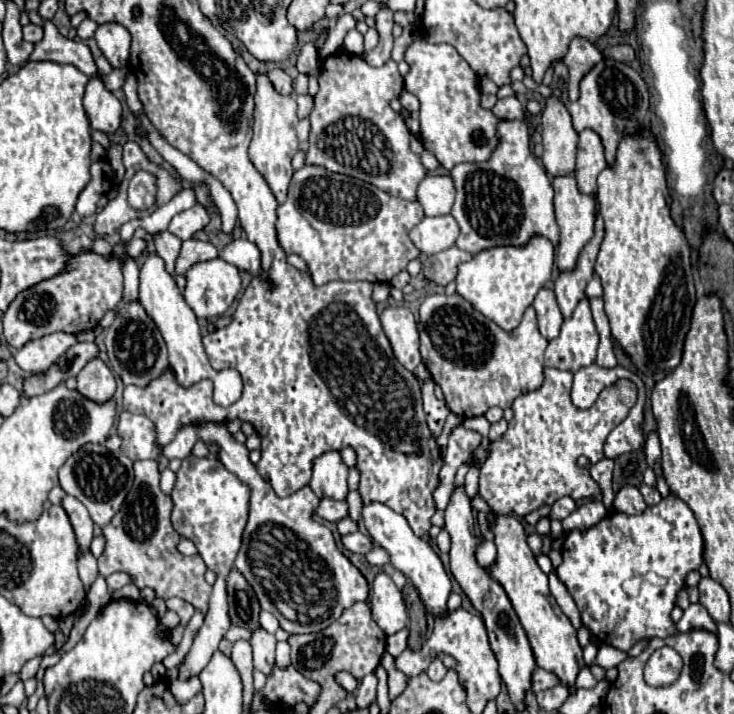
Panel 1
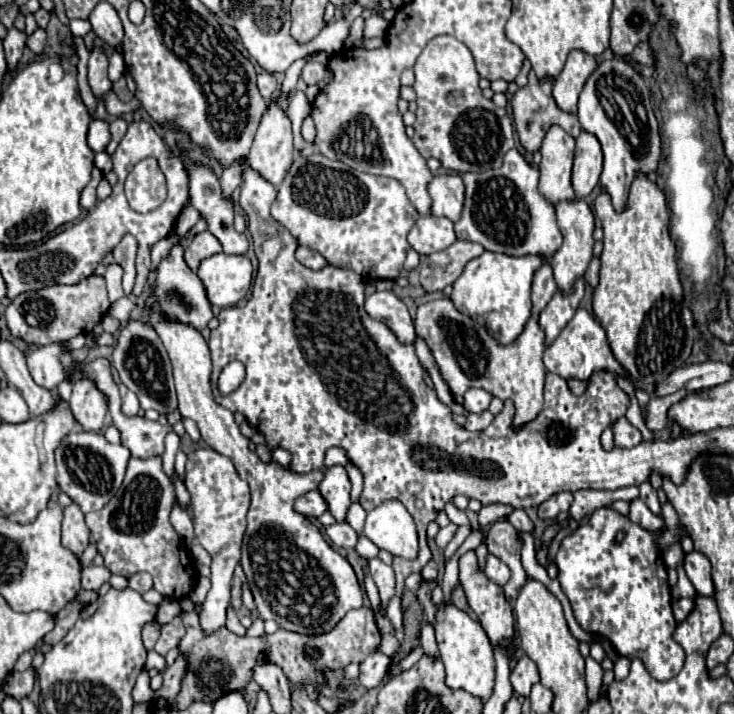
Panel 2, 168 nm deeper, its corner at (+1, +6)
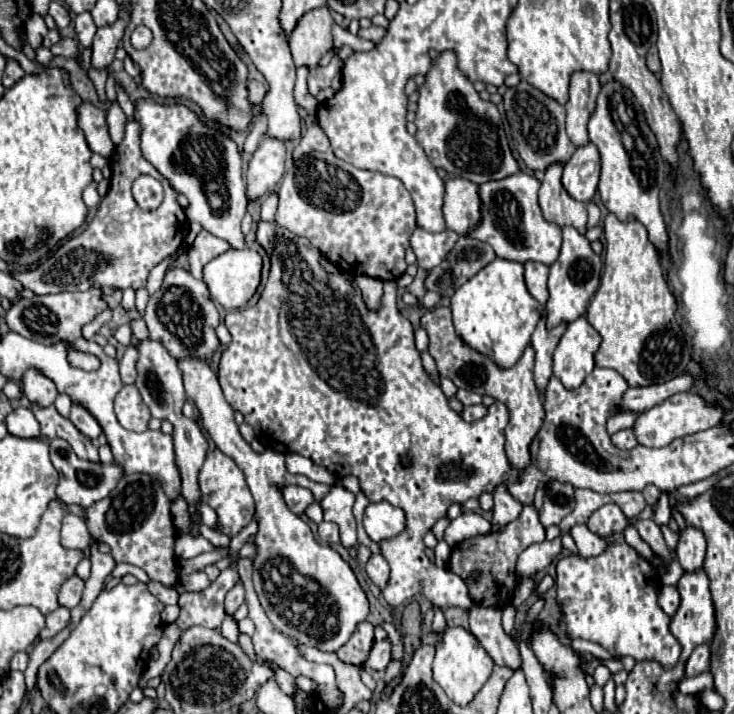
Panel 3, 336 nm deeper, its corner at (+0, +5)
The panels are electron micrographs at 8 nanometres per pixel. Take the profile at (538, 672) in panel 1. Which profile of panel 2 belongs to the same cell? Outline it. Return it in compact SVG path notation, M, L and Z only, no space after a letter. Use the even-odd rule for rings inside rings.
M522 656L516 662L516 666L514 666L512 674L510 674L510 682L512 682L514 690L520 696L528 696L530 688L540 682L540 678L538 678L538 666L534 666L534 662L530 658Z

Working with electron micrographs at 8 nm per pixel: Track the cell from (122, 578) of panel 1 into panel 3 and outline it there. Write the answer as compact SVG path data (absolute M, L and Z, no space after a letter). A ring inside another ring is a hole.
M73 575L71 579L67 579L67 583L63 583L59 591L59 605L75 607L79 605L81 595L83 595L83 581L77 575Z

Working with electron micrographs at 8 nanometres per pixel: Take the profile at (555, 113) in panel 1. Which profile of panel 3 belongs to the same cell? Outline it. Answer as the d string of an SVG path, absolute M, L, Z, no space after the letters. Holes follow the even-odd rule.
M553 163L541 181L539 205L543 217L559 227L575 227L579 233L587 231L587 207L581 201L575 201L561 185L563 165Z

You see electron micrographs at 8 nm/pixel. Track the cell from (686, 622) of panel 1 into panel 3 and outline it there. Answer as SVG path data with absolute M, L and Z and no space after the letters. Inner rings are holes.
M661 585L659 587L659 607L667 613L673 615L679 607L679 593L677 587L669 587L669 585Z

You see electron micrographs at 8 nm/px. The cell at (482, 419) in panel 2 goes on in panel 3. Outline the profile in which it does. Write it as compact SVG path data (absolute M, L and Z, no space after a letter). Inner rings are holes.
M471 405L471 407L463 407L463 411L459 413L465 421L477 421L487 413L487 407L483 405Z

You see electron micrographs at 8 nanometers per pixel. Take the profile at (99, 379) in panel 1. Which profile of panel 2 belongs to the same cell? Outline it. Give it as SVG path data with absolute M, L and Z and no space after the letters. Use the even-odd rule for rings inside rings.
M88 378L76 380L72 396L70 396L70 410L76 418L76 422L84 430L96 432L104 426L104 420L108 414L106 396Z

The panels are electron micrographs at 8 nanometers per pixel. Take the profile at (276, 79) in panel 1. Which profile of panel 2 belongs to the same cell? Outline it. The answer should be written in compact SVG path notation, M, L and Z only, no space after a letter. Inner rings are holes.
M262 72L262 74L258 74L258 90L260 90L260 94L262 94L266 100L272 98L272 96L276 94L276 90L278 90L276 76L270 74L270 72Z

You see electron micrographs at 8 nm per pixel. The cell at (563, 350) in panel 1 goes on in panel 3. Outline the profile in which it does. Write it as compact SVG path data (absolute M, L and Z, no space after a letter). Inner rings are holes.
M585 317L567 327L553 353L553 375L565 389L577 389L593 371L593 353L601 345L601 337Z

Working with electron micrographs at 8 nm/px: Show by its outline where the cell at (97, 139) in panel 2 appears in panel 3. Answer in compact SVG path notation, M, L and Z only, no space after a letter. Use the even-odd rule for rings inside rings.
M83 101L77 107L77 123L83 129L91 151L99 153L105 159L111 159L111 155L115 151L115 145L113 145L113 141L109 137L109 131L107 131L105 113L99 107L95 107L93 103Z

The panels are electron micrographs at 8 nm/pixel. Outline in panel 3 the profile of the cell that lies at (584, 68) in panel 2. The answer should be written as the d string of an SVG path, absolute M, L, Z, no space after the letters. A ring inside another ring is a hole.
M577 71L571 75L569 101L565 109L567 109L567 135L575 147L583 147L589 143L587 119L591 119L591 111L595 111L599 87L601 87L599 77L593 73Z

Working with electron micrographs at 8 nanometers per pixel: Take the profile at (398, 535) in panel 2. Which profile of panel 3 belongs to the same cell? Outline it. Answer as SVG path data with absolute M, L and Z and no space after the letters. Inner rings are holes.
M387 501L369 503L365 509L363 527L367 535L377 543L381 539L399 535L405 529L405 515L399 507L393 507Z

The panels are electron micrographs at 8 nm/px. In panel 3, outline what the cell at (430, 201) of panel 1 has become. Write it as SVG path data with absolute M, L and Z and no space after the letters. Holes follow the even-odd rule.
M455 177L445 181L443 215L447 227L459 235L469 235L479 225L479 185Z

